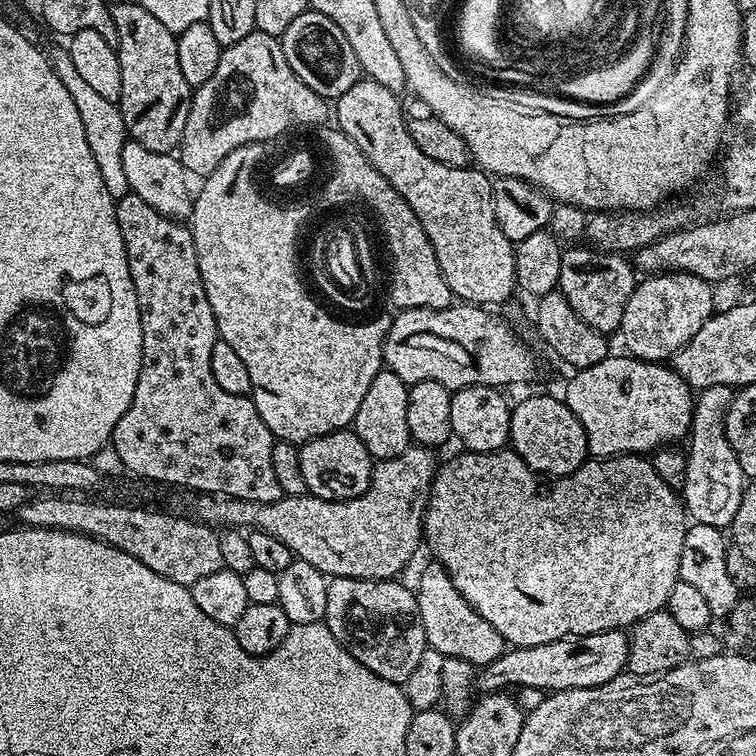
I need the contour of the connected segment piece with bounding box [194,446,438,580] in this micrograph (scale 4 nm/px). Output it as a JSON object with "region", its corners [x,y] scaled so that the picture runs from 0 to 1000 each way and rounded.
{"region":[[[541,590],[532,601],[526,601],[515,608],[501,610],[492,620],[492,635],[487,639],[487,646],[474,659],[463,659],[462,661],[427,661],[411,653],[399,656],[374,656],[368,664],[357,664],[356,667],[337,667],[329,661],[308,661],[306,659],[292,659],[286,653],[265,653],[259,660],[258,687],[265,688],[269,693],[279,693],[282,696],[295,696],[298,700],[323,700],[352,706],[362,706],[373,717],[378,717],[378,722],[384,722],[388,737],[393,741],[403,741],[410,743],[410,749],[415,749],[422,757],[427,757],[430,762],[438,765],[442,762],[462,762],[463,765],[474,765],[475,767],[516,767],[528,763],[529,755],[538,749],[545,741],[545,734],[554,725],[558,725],[558,705],[561,702],[561,677],[566,672],[566,656],[571,652],[571,635],[577,631],[579,623],[579,608],[575,608],[573,599],[560,590]]]}

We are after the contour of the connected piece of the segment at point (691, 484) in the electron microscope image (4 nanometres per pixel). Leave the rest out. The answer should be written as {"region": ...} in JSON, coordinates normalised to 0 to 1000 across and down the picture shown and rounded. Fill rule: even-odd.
{"region":[[[939,511],[922,520],[910,575],[913,587],[907,590],[907,638],[902,647],[906,676],[917,692],[954,701],[968,693],[987,644],[985,627],[959,574],[959,550],[970,534],[972,520],[974,516],[966,511]]]}

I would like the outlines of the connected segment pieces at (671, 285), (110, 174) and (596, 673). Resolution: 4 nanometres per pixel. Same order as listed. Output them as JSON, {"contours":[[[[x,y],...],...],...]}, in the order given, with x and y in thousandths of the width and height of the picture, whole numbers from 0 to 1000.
{"contours":[[[[874,360],[858,364],[843,374],[839,389],[833,389],[833,399],[828,399],[828,415],[823,415],[819,443],[825,444],[825,455],[832,467],[844,476],[858,479],[884,479],[893,472],[902,458],[929,437],[929,431],[944,417],[942,407],[943,377],[935,370],[913,360]]],[[[79,61],[66,69],[69,90],[82,103],[82,114],[93,119],[93,130],[98,130],[98,140],[103,140],[103,151],[108,155],[108,172],[114,172],[114,188],[119,188],[119,204],[124,204],[124,214],[130,214],[130,225],[135,229],[135,241],[140,241],[140,251],[151,262],[167,258],[172,253],[167,241],[167,224],[161,220],[161,193],[171,184],[164,171],[164,157],[157,142],[146,130],[134,130],[103,98],[98,82],[93,82],[89,62]]],[[[813,831],[806,836],[758,841],[738,849],[722,849],[700,857],[673,856],[653,876],[634,880],[628,914],[659,915],[676,907],[712,907],[729,918],[761,910],[784,910],[807,902],[831,882],[829,835]]]]}

